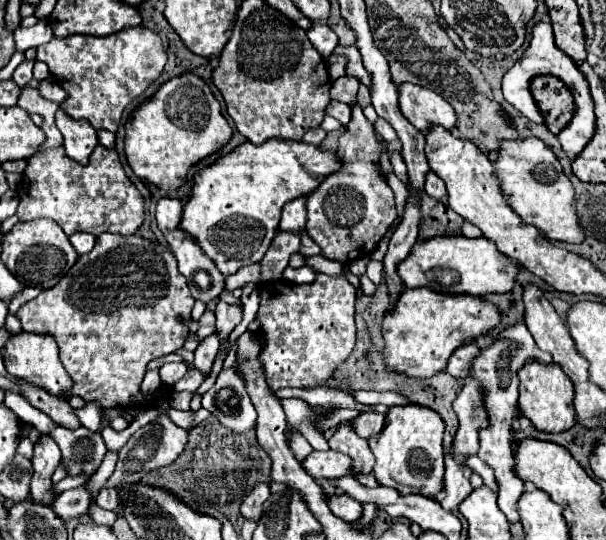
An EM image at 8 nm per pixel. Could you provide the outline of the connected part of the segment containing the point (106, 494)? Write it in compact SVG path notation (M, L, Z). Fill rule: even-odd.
M101 489L95 503L101 507L101 509L109 509L109 511L115 511L117 505L119 505L119 495L115 489Z

